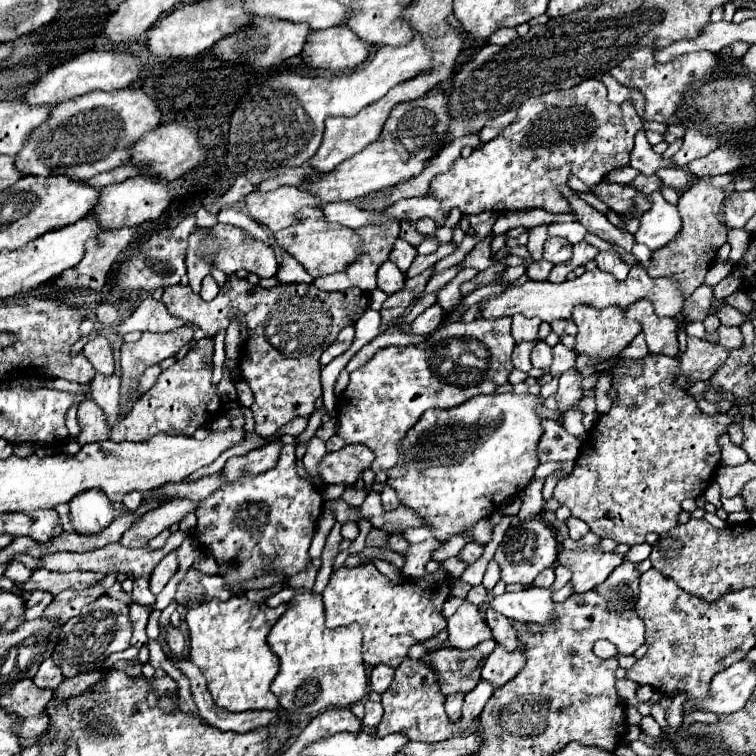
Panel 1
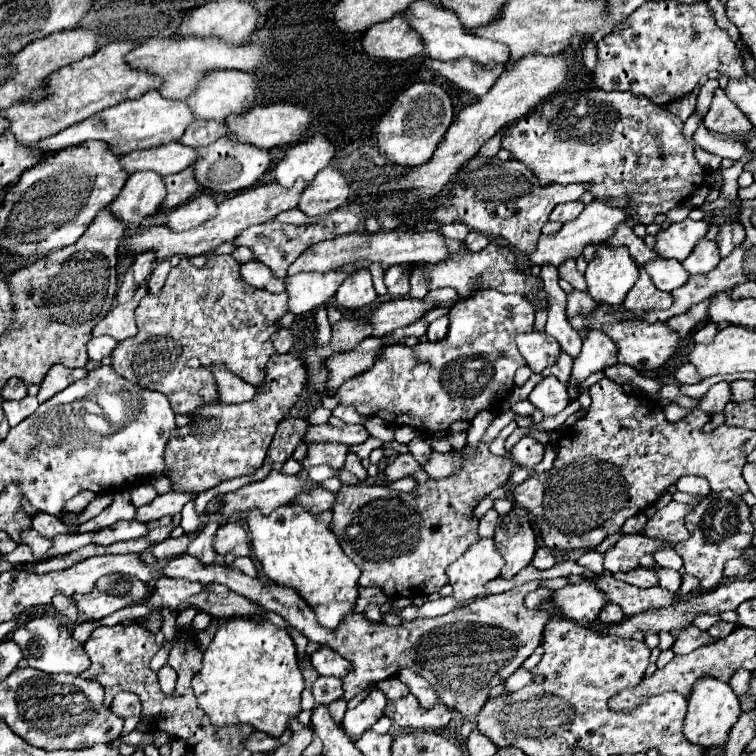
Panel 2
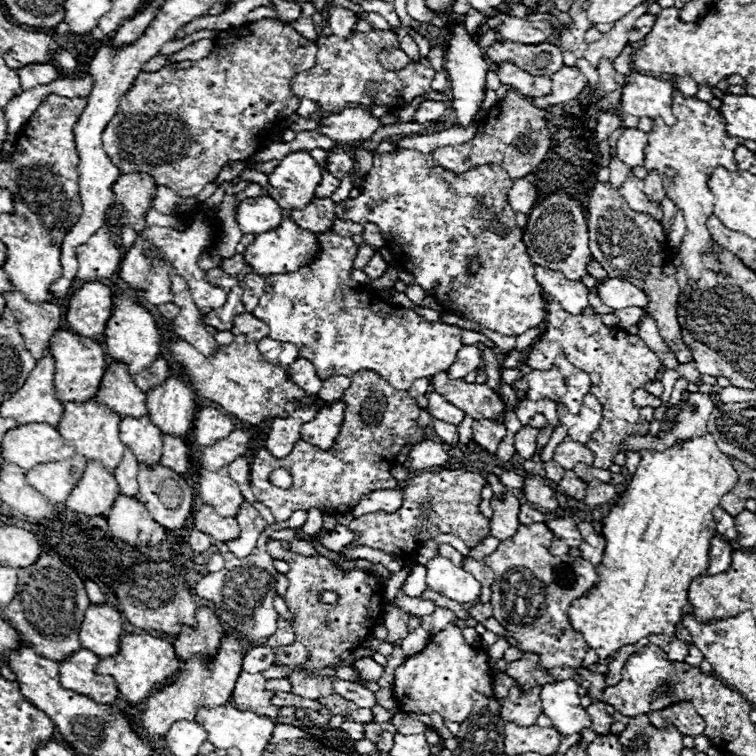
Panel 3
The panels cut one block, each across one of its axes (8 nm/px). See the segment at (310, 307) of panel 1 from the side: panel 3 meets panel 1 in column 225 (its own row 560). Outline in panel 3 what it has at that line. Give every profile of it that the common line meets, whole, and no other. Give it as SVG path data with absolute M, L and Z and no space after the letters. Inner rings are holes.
M268 540L266 546L268 554L274 558L282 558L290 564L290 572L286 574L290 580L288 592L284 596L290 612L296 616L294 620L294 634L296 640L290 646L278 648L278 664L294 666L306 664L304 670L288 674L292 684L292 692L310 700L318 700L332 694L332 678L308 676L306 672L312 668L324 668L338 664L342 660L344 650L352 650L360 646L372 632L372 628L380 622L382 608L384 608L384 586L366 570L352 570L342 572L332 562L320 554L314 556L300 556L292 550L284 550L282 540ZM322 592L336 592L338 600L334 604L322 604Z

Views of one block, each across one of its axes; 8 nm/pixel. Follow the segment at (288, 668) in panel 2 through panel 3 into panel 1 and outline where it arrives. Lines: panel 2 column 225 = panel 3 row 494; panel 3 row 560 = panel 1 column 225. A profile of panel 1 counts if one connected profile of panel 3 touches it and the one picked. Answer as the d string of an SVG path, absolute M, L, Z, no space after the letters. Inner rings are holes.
M232 596L226 602L210 600L186 614L190 634L190 660L200 668L206 686L220 708L230 712L244 710L278 710L278 698L270 692L270 684L278 674L278 658L266 644L272 626L287 610L288 603L276 608L256 604L244 596Z

